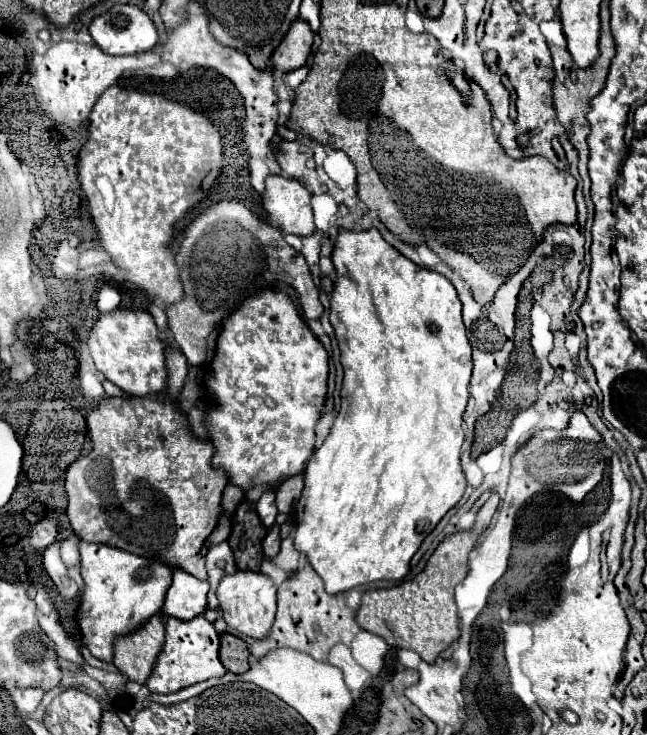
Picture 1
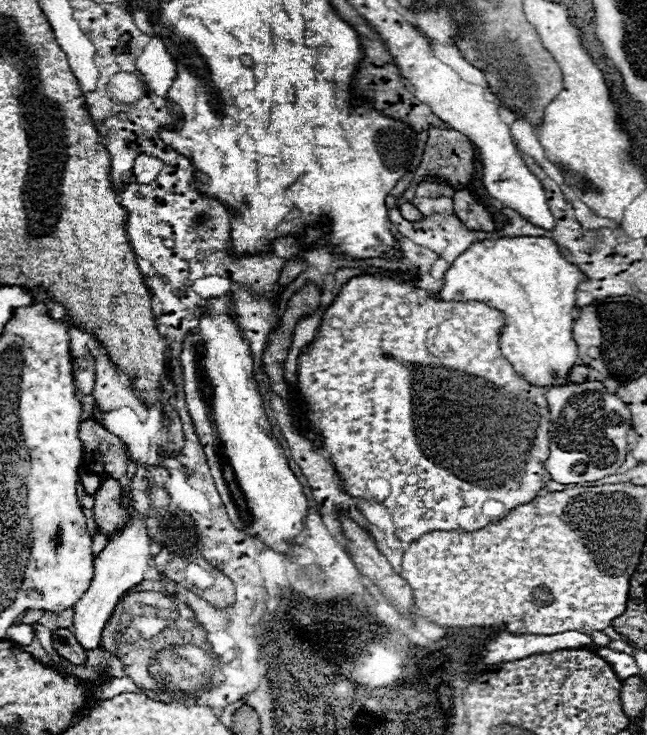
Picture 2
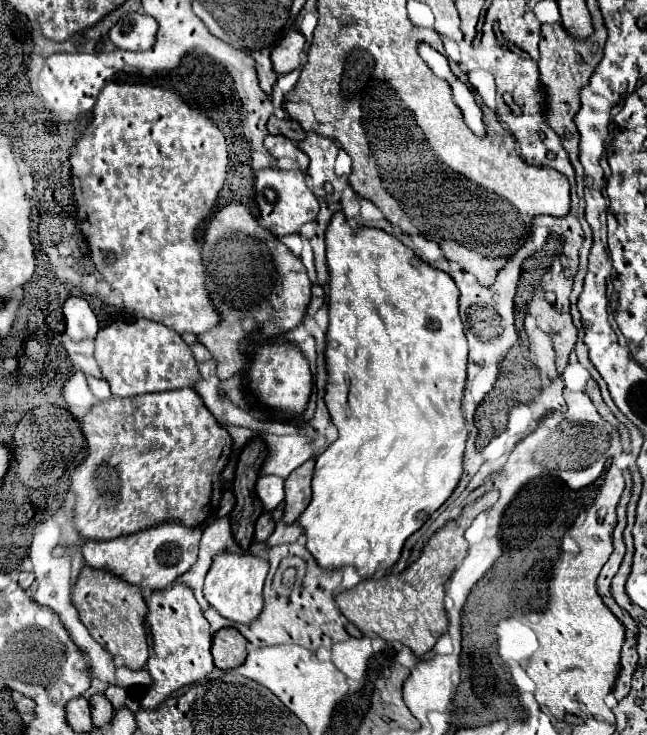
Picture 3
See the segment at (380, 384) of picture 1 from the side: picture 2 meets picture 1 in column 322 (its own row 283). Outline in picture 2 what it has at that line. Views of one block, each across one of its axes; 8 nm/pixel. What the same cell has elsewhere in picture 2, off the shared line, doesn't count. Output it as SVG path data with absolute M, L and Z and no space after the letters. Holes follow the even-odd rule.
M502 236L492 246L474 242L464 250L446 270L444 286L436 292L440 300L478 300L504 314L504 328L500 330L500 350L514 366L516 374L534 386L556 386L570 382L568 374L578 358L578 346L572 340L572 324L576 310L576 288L584 282L584 272L566 262L552 238L540 236Z

